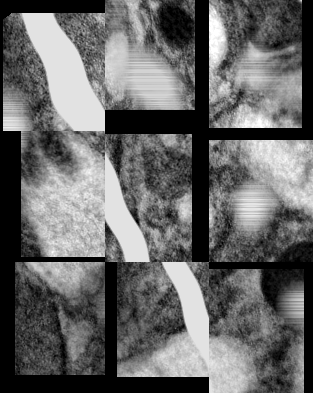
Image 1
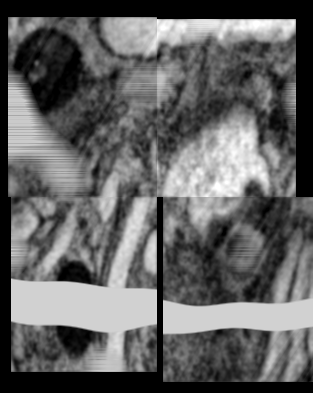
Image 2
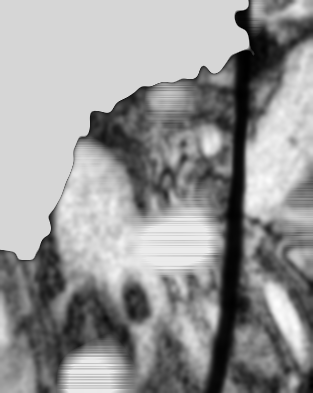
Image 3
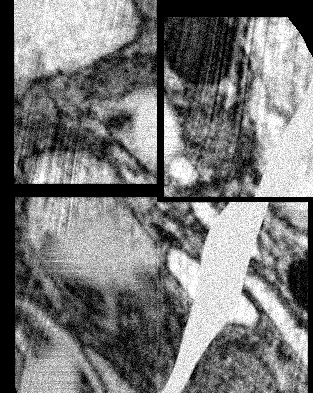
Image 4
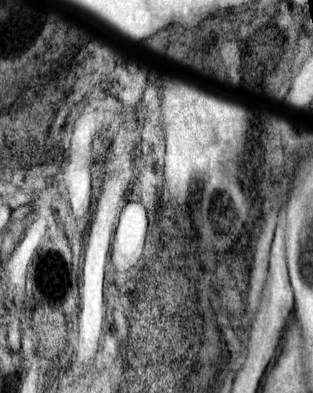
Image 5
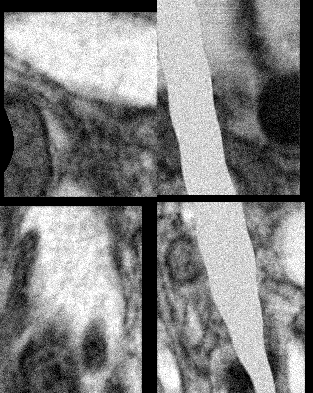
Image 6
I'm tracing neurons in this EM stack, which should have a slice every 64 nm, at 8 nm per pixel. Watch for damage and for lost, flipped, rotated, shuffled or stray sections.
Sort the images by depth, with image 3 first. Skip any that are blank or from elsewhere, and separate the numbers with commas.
3, 6, 1, 4, 5, 2

